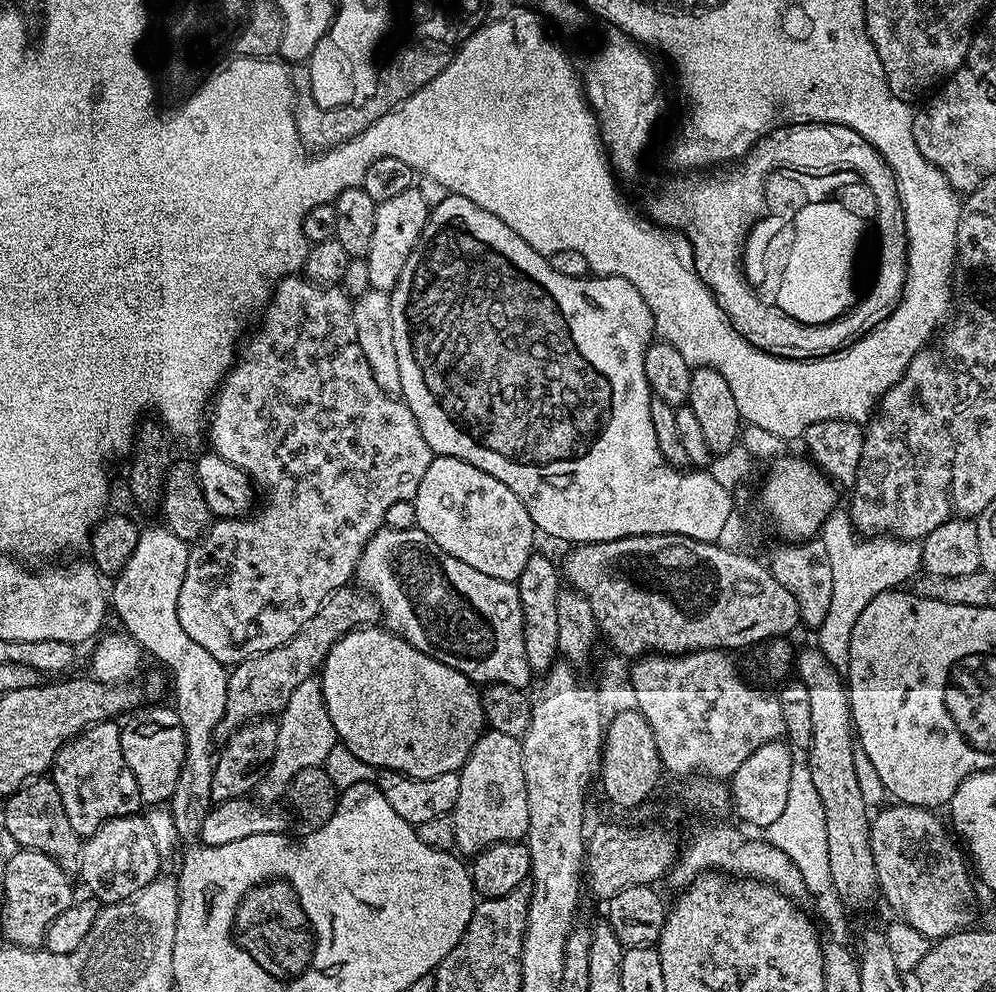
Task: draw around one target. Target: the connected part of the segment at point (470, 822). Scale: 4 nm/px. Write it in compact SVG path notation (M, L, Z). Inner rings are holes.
M485 730L478 742L474 742L459 773L458 802L450 814L454 822L456 848L465 857L472 858L491 844L523 841L530 826L523 743L510 734Z

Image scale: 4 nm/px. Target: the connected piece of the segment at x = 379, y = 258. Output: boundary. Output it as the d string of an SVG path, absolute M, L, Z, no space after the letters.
M416 186L402 190L402 194L376 205L374 235L366 257L368 288L391 293L392 289L396 287L398 278L402 278L402 266L406 266L406 258L410 258L417 242L420 241L420 235L428 221L429 211L430 207Z

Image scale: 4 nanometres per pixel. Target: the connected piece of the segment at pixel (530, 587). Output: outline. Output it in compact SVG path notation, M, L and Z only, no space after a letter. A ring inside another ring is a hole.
M533 554L526 562L526 570L515 580L518 598L522 602L522 638L526 642L526 662L534 674L551 670L558 660L558 594L562 590L562 572L548 556Z

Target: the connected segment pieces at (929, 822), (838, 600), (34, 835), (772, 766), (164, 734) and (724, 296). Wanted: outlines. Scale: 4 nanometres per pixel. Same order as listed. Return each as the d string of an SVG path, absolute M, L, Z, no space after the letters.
M892 802L870 820L879 895L896 911L895 919L914 926L933 942L971 929L976 920L976 892L968 877L965 853L936 815L931 808Z
M830 518L820 529L819 539L824 541L826 554L830 554L830 571L834 574L834 595L830 598L830 614L826 614L826 622L822 622L820 628L815 629L815 647L837 670L848 667L850 650L850 634L854 630L854 622L858 622L858 614L870 606L874 598L883 592L891 592L907 585L913 579L913 572L902 572L900 562L894 562L894 558L882 558L882 552L876 548L908 548L913 541L898 540L893 538L886 542L886 536L870 536L861 538L854 531L851 519L836 520Z
M37 778L25 784L3 801L2 808L2 822L6 830L10 830L17 846L46 854L58 866L62 866L64 872L79 873L82 838L74 826L70 826L70 818L66 818L66 806L62 806L62 794L58 794L51 778Z
M778 739L766 742L766 746L758 746L758 750L754 750L754 754L750 754L750 758L746 758L746 762L742 762L742 766L738 766L738 770L730 778L730 800L734 805L734 812L736 808L738 819L745 820L746 823L753 824L760 830L766 830L781 816L790 791L790 770L793 759L793 749L783 739Z
M175 707L143 708L123 721L120 730L122 758L126 758L126 766L130 766L134 782L138 782L141 801L148 806L164 806L171 801L174 786L178 786L178 774L182 774L186 754L184 727Z
M790 124L782 128L777 128L762 137L756 145L749 150L743 160L729 163L711 174L696 174L693 180L676 180L673 184L668 184L660 193L653 195L649 202L647 215L651 217L657 225L668 230L675 230L681 236L686 237L692 247L692 257L696 273L702 278L702 282L710 282L710 285L718 286L716 301L720 304L722 311L727 314L728 321L758 350L762 350L771 356L777 356L783 360L819 360L832 353L847 349L855 345L861 339L856 330L856 324L840 324L832 326L832 330L804 330L802 324L798 324L798 316L782 316L782 314L770 314L766 308L756 308L756 300L748 294L742 278L740 278L740 268L738 268L738 256L740 256L740 244L746 228L744 226L752 216L760 214L762 210L762 178L770 168L776 166L790 166L790 168L808 168L808 170L820 170L826 172L830 168L858 168L868 182L874 186L874 192L878 194L878 240L874 240L874 250L876 250L876 276L874 276L874 286L868 304L862 308L862 338L873 332L880 323L883 322L892 311L898 306L898 302L904 293L904 279L908 273L908 235L904 229L904 211L900 205L900 195L896 189L896 179L890 170L890 166L880 157L880 151L862 134L858 134L854 129L847 128L841 124Z

